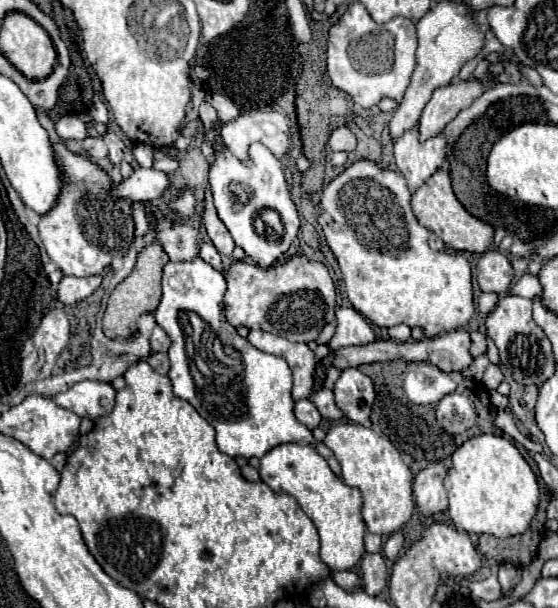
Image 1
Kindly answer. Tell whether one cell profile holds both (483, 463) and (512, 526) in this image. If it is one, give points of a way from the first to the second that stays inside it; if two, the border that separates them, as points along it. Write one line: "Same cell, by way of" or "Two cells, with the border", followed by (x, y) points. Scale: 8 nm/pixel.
Same cell, by way of (494, 495)

